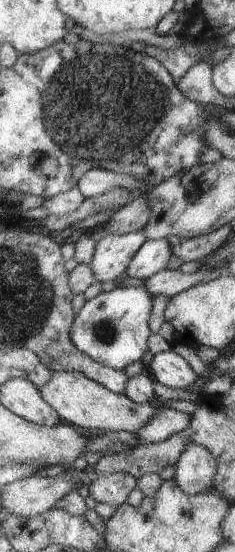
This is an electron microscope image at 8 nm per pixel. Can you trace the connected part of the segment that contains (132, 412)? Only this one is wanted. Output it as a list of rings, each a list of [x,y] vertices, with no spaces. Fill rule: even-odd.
[[[53,371],[50,380],[39,388],[41,396],[58,414],[62,422],[76,424],[88,430],[128,431],[135,433],[157,413],[151,402],[137,403],[125,394],[116,394],[76,371]]]

